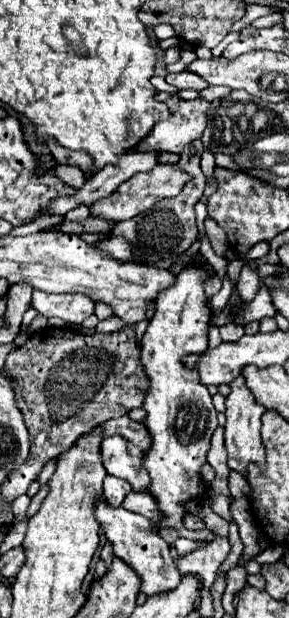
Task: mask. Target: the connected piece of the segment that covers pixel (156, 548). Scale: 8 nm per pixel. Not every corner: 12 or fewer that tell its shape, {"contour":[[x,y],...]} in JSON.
{"contour":[[99,500],[95,516],[141,594],[175,590],[181,574],[153,522]]}

